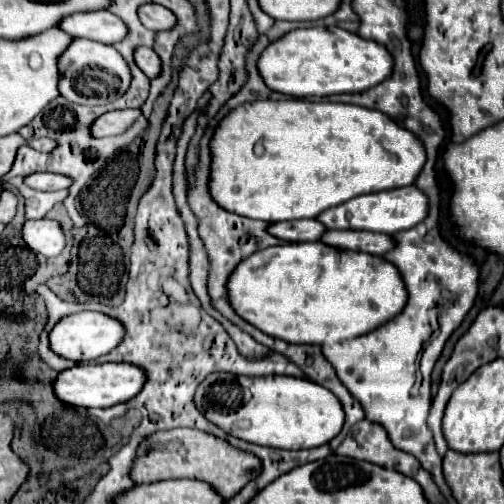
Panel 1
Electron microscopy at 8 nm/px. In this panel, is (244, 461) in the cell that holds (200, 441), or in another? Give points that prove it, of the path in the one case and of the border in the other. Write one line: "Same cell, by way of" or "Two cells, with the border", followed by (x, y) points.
Same cell, by way of (220, 459)

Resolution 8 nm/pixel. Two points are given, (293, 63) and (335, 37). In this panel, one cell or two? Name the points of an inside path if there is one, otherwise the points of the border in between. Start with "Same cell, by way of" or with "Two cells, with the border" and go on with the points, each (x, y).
Same cell, by way of (313, 48)

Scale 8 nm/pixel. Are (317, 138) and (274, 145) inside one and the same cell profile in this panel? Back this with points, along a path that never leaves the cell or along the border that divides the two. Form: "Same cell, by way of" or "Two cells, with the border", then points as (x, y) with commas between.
Same cell, by way of (312, 131)

